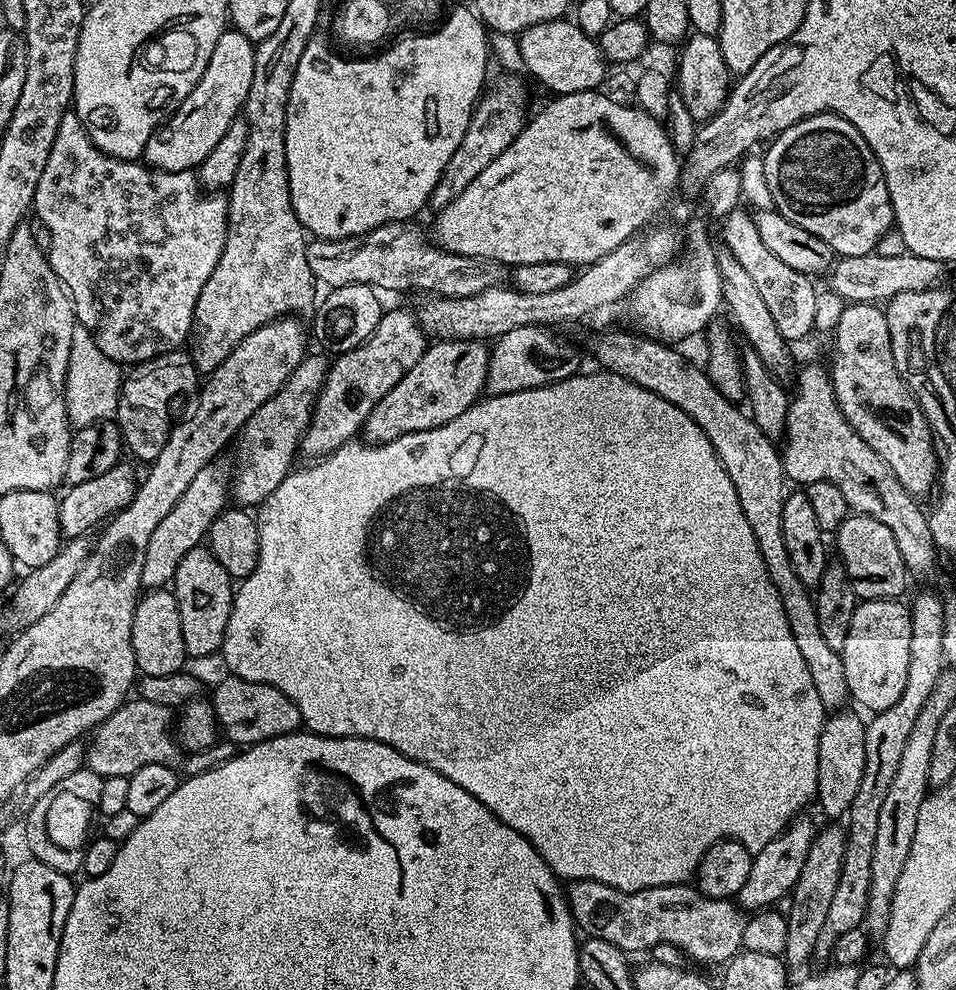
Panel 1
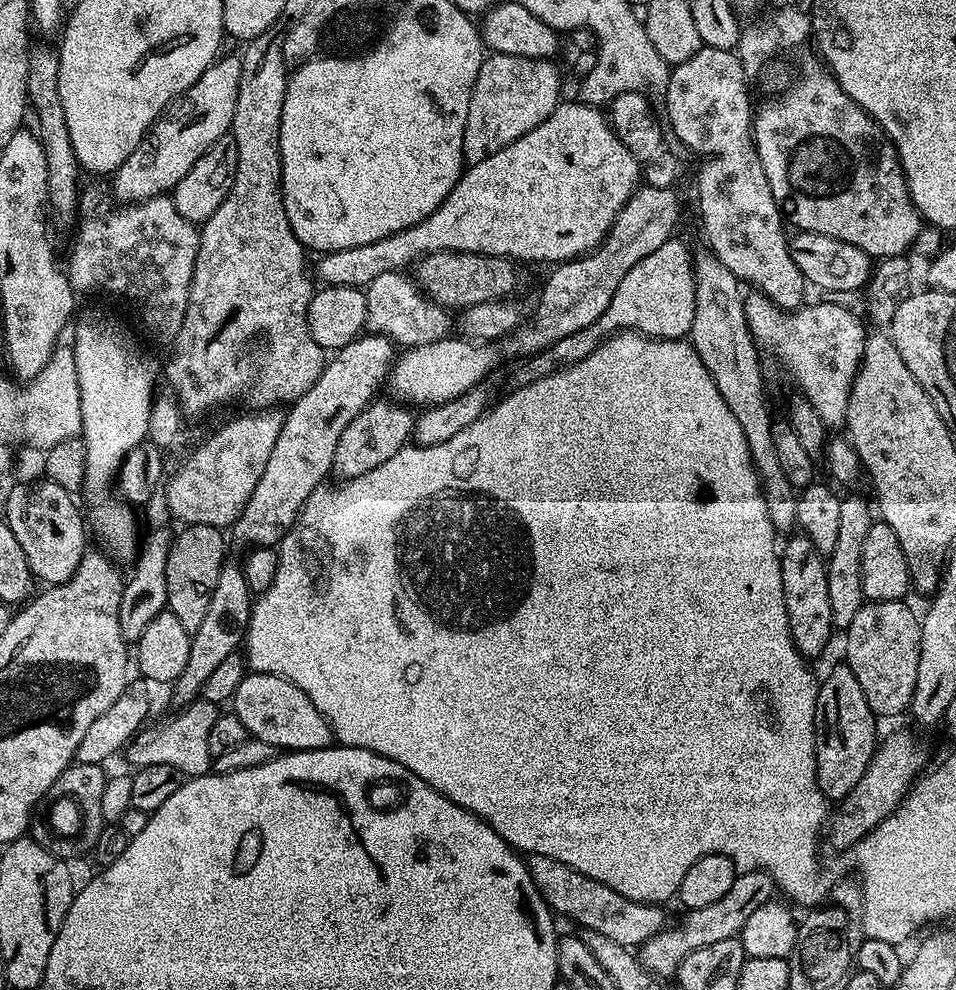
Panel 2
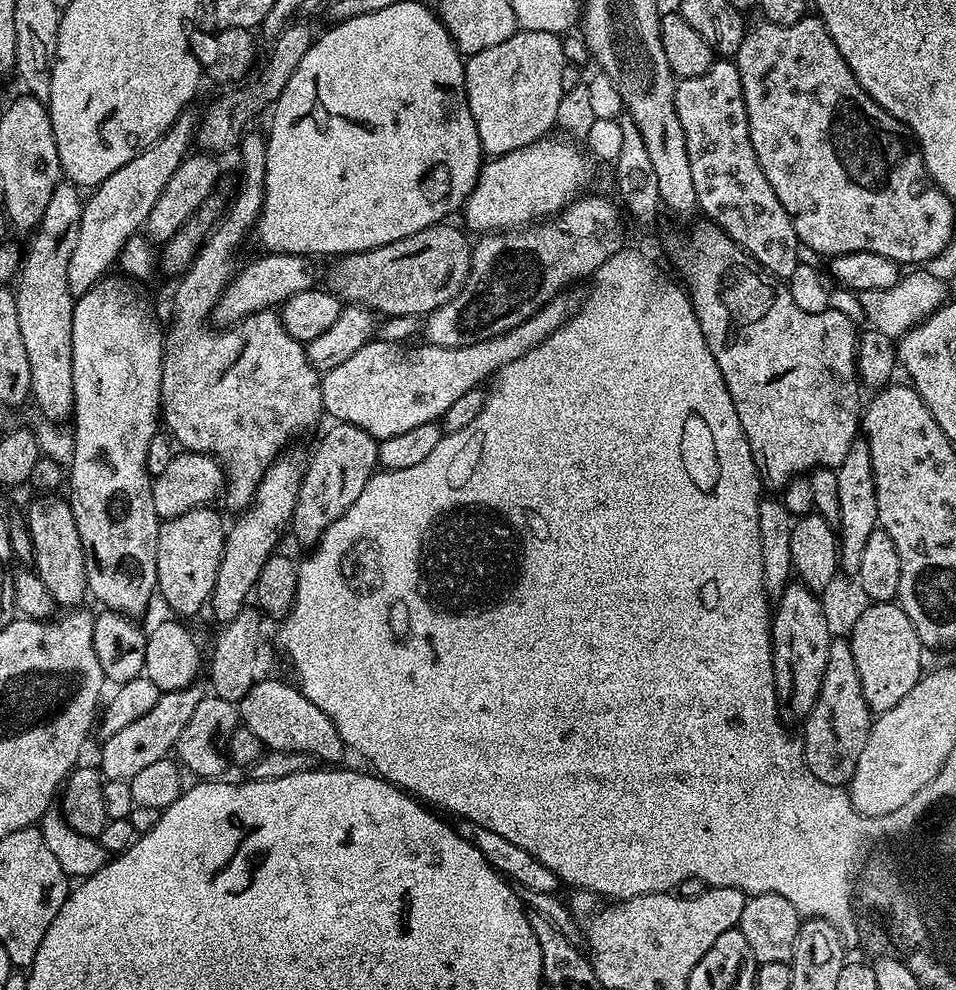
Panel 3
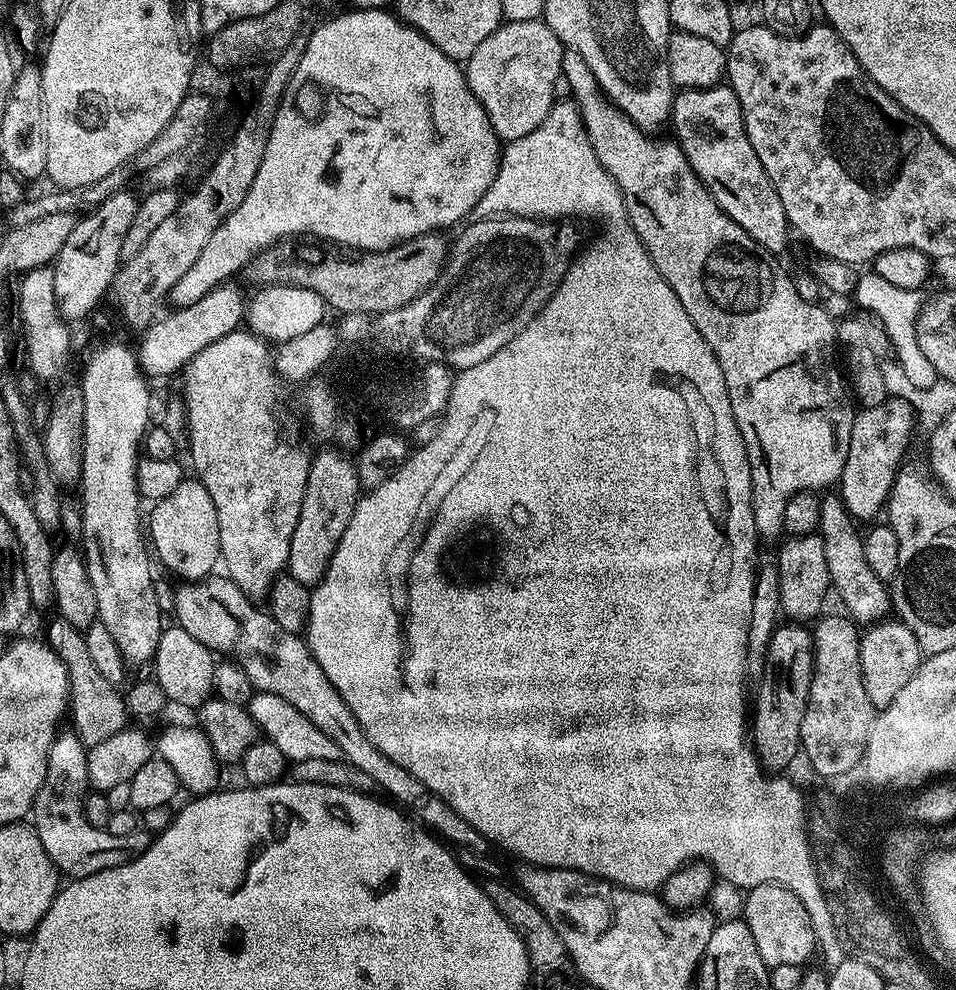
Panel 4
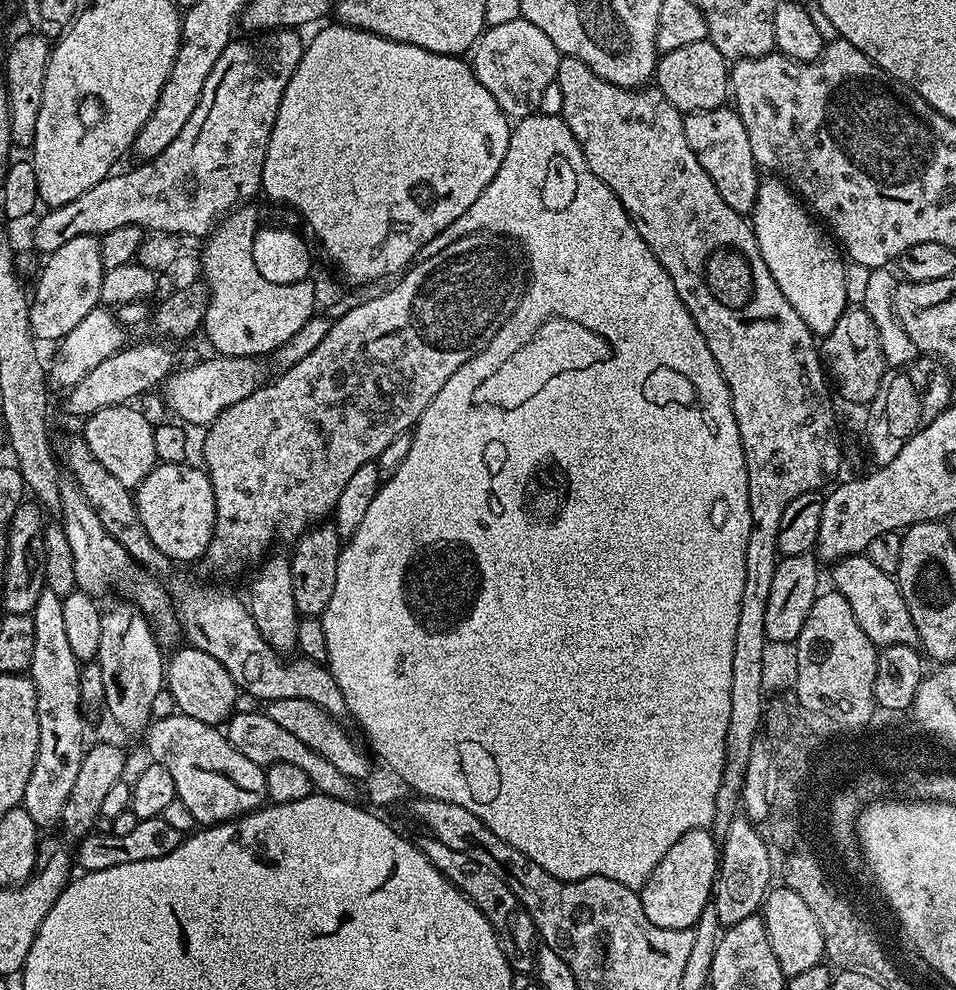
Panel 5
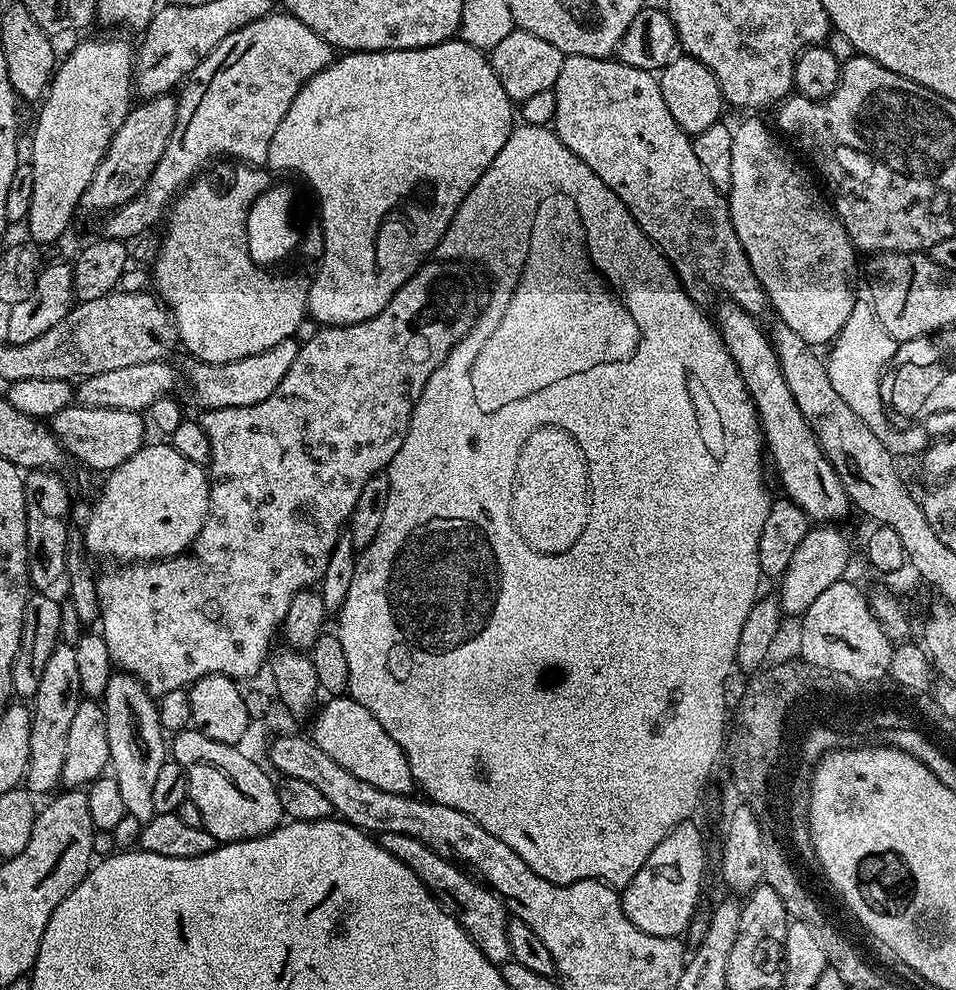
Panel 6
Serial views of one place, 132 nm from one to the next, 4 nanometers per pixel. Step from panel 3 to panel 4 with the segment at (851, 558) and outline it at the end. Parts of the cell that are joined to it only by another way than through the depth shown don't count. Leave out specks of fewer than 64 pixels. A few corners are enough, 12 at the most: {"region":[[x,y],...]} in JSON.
{"region":[[893,396],[861,407],[838,497],[857,521],[881,515],[918,424]]}

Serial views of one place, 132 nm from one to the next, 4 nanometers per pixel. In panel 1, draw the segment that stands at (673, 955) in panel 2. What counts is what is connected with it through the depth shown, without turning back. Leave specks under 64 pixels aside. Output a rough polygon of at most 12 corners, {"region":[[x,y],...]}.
{"region":[[801,814],[752,857],[738,904],[771,909],[791,893],[818,828]]}

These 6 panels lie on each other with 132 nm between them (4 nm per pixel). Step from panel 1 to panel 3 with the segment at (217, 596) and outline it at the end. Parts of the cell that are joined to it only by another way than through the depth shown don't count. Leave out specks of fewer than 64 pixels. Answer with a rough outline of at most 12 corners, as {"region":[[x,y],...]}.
{"region":[[191,508],[161,523],[158,596],[180,618],[205,611],[226,520]]}

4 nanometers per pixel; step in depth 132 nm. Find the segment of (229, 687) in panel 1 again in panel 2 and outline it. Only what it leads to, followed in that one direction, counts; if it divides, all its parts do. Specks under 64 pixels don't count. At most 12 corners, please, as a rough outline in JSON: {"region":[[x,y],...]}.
{"region":[[249,671],[231,711],[278,750],[329,747],[332,728],[290,682]]}

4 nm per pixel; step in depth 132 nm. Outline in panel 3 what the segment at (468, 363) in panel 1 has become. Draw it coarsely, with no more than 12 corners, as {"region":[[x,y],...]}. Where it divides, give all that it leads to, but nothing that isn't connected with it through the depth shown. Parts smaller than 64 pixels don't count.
{"region":[[336,422],[306,460],[290,536],[319,544],[378,468],[378,441]]}

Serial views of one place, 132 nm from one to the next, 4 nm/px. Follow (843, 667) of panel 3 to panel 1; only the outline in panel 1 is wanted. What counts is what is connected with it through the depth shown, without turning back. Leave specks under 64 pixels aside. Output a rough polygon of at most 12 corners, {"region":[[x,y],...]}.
{"region":[[829,715],[818,742],[816,800],[847,817],[866,770],[866,727]]}

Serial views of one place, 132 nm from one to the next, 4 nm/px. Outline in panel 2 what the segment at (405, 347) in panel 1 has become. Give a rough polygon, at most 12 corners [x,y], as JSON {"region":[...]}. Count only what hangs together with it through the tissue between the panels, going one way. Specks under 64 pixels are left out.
{"region":[[361,334],[284,412],[230,529],[276,546],[332,472],[342,430],[389,379],[394,345]]}

